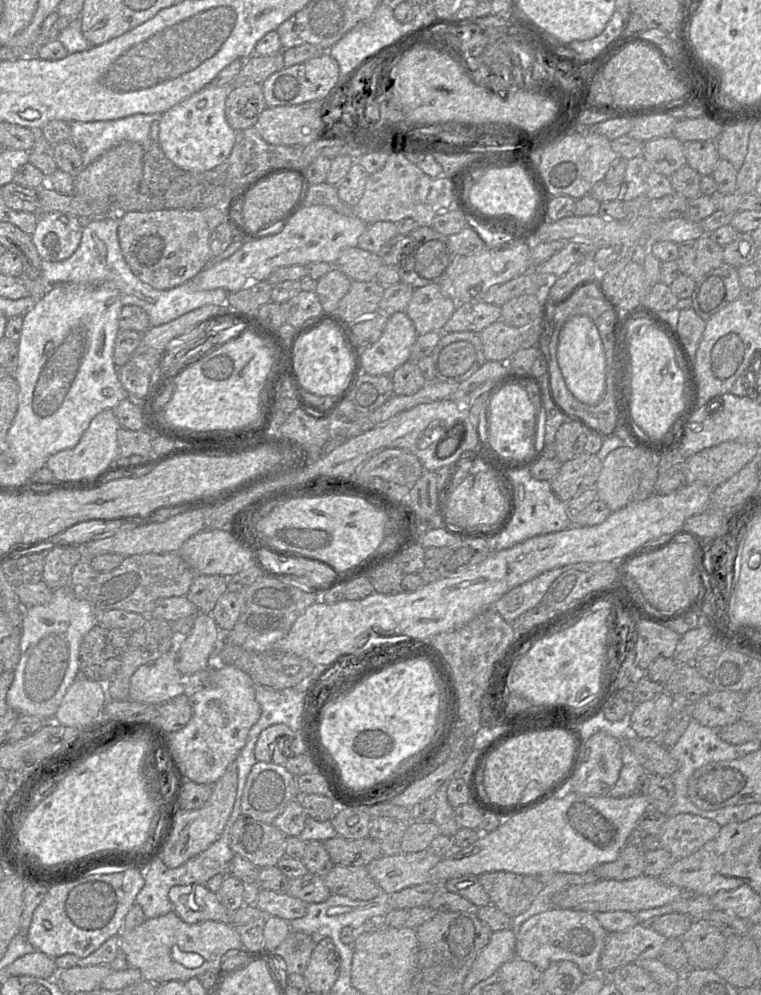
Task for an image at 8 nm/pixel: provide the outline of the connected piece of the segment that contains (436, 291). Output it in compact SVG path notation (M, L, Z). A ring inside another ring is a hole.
M429 284L413 290L405 312L414 323L418 335L431 331L442 333L443 326L457 306L440 285Z

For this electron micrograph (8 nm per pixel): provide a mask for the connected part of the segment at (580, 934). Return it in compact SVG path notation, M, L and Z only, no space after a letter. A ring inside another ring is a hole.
M551 908L533 915L520 926L516 934L515 956L542 972L554 962L572 961L585 977L593 976L600 974L599 961L607 934L593 913Z

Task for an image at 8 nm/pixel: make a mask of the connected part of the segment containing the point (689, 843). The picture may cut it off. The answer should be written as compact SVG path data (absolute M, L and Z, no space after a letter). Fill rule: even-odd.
M678 814L667 818L658 836L661 847L677 860L699 850L714 839L721 826L713 820L693 814Z

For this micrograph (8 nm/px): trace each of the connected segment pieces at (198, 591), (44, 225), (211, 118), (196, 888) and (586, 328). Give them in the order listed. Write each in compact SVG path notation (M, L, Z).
M196 575L186 596L197 607L199 613L210 614L217 600L226 592L226 577Z
M59 211L40 214L32 241L41 259L59 262L69 258L78 248L84 221Z
M209 84L160 116L159 140L166 157L177 167L204 172L222 164L230 155L236 131L228 124L225 115L229 88Z
M205 885L173 886L168 893L173 911L185 922L195 924L212 920L232 924L232 913Z
M574 316L564 324L559 335L557 361L567 388L578 401L594 406L602 400L606 390L606 357L598 329L591 318Z

